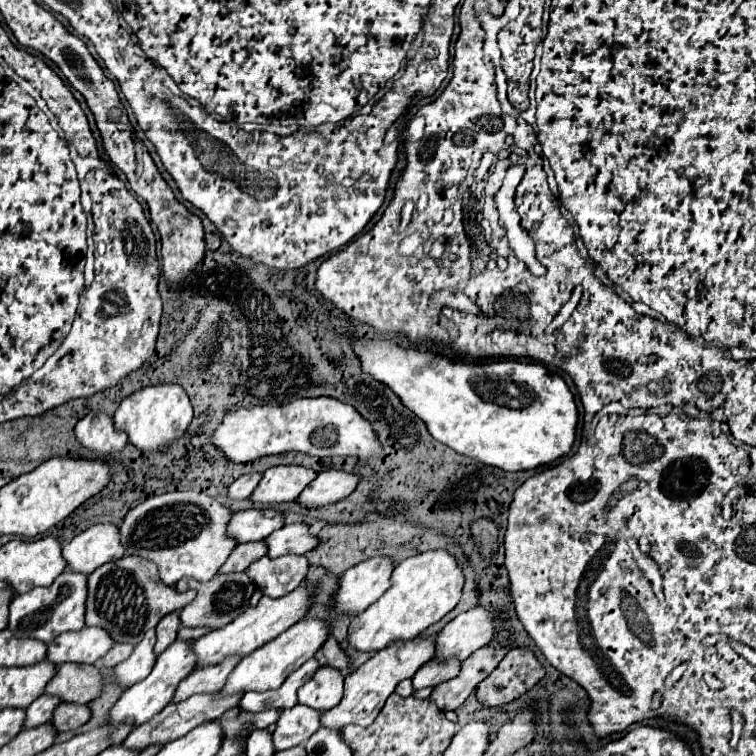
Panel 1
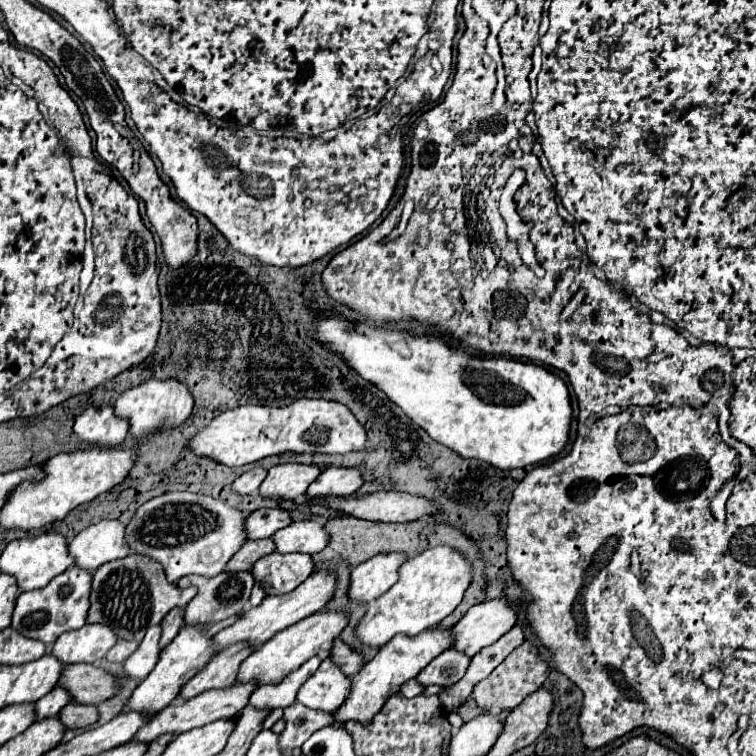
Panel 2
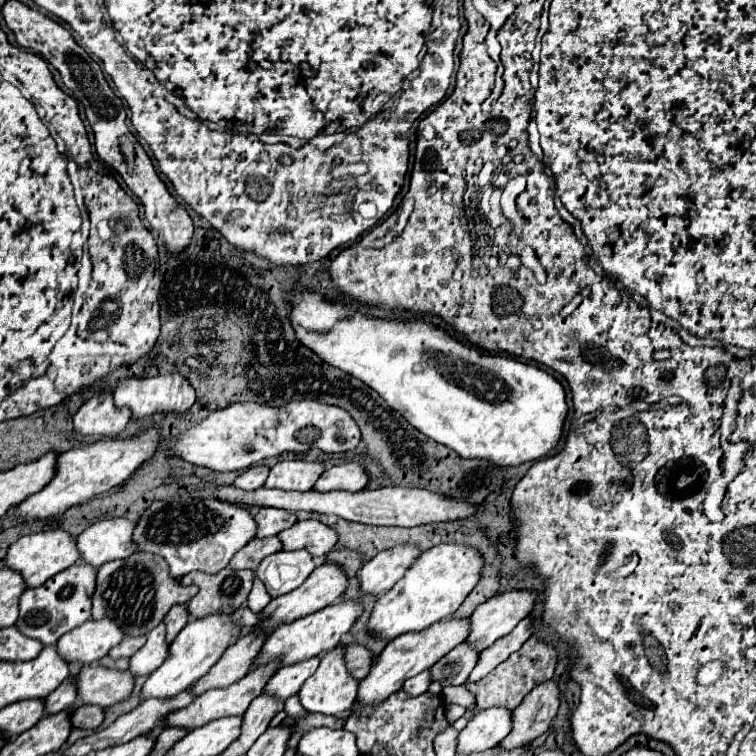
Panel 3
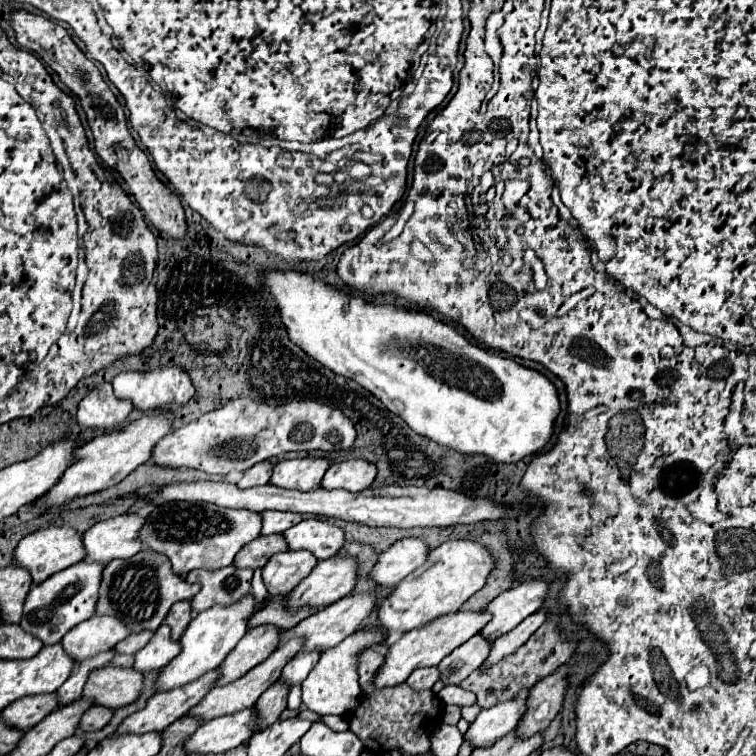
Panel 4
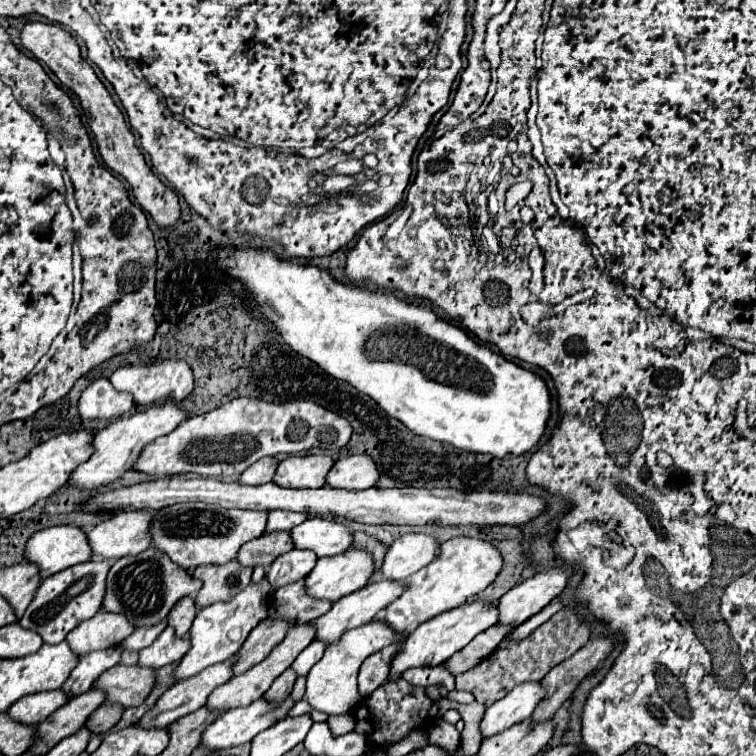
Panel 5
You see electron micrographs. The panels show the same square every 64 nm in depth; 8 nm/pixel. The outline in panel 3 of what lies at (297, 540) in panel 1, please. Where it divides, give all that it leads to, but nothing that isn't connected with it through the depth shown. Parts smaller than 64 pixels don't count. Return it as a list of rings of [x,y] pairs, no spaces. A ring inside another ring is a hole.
[[[300,520],[292,528],[282,530],[278,538],[284,550],[308,550],[316,558],[330,554],[338,542],[336,530],[318,520]]]

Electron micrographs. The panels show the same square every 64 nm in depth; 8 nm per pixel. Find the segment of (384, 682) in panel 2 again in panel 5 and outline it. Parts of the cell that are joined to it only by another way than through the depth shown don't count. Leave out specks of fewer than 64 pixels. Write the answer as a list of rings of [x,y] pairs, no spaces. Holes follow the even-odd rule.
[[[468,600],[464,606],[458,606],[454,610],[448,610],[446,614],[438,614],[436,618],[420,624],[408,638],[400,644],[402,652],[392,660],[390,668],[390,680],[396,680],[402,676],[404,670],[414,666],[438,666],[444,664],[452,654],[460,652],[474,636],[488,630],[490,626],[498,624],[498,610],[494,602],[488,600]]]

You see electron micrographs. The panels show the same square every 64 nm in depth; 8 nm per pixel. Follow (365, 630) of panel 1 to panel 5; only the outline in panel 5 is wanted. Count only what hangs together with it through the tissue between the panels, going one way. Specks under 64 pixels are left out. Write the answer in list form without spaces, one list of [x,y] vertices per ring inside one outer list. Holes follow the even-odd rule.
[[[466,536],[452,538],[440,546],[440,554],[436,560],[432,560],[426,568],[418,570],[408,578],[406,592],[386,608],[388,610],[386,622],[394,626],[398,632],[412,632],[422,622],[446,610],[458,608],[472,596],[480,594],[494,582],[500,570],[502,570],[502,556],[494,544],[484,542],[480,538],[466,538]]]

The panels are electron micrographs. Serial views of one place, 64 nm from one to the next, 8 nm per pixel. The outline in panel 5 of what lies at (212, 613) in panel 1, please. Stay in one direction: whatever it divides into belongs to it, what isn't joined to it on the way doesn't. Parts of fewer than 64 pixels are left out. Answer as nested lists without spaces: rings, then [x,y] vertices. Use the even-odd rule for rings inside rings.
[[[236,560],[222,566],[198,566],[194,570],[194,578],[200,578],[204,586],[196,596],[196,604],[204,608],[214,602],[234,598],[250,584],[250,576],[252,568],[246,568]]]

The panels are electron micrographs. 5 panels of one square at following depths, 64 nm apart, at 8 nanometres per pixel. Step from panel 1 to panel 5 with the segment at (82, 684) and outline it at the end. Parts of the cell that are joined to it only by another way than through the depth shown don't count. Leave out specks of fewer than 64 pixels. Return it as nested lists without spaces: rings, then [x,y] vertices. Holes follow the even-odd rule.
[[[118,664],[106,670],[94,688],[102,688],[106,692],[106,700],[128,706],[140,706],[156,684],[156,670],[142,666],[124,666]]]

